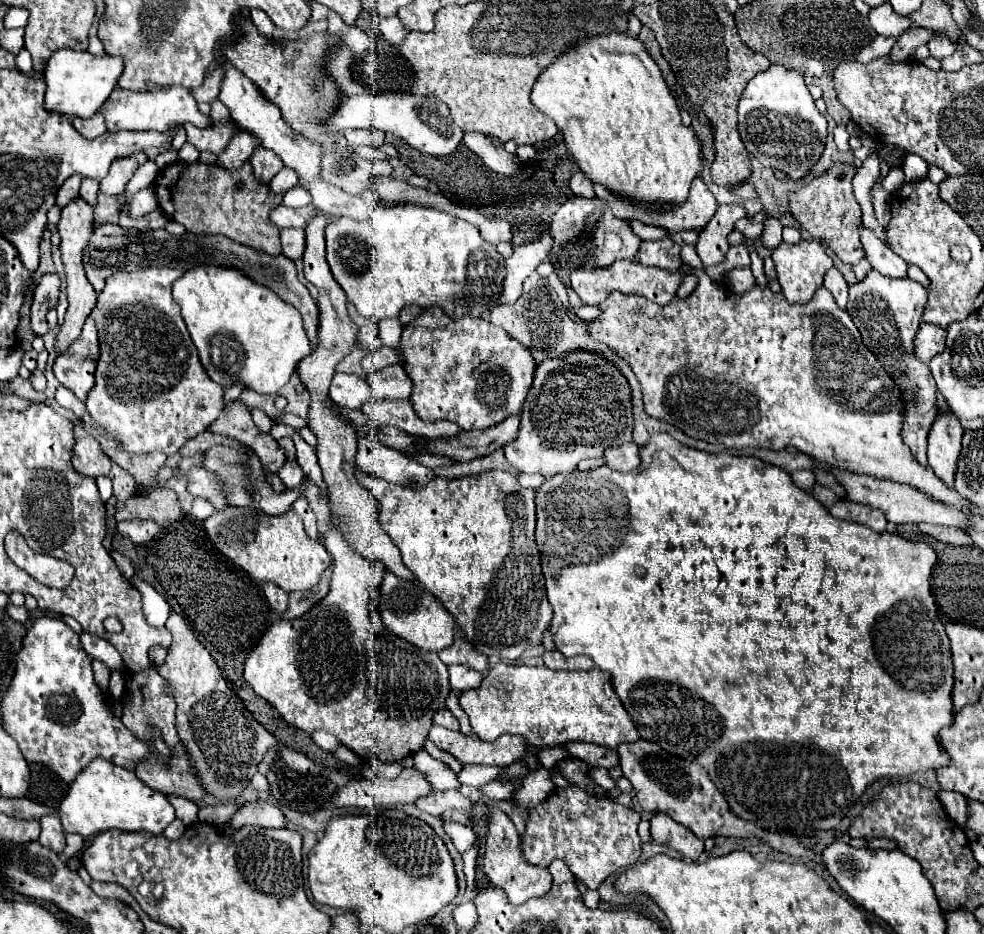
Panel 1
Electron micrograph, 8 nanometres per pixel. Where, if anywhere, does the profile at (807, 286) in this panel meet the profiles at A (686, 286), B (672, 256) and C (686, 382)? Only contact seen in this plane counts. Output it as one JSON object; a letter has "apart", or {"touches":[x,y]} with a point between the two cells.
{"A":"apart","B":"apart","C":{"touches":[798,302]}}

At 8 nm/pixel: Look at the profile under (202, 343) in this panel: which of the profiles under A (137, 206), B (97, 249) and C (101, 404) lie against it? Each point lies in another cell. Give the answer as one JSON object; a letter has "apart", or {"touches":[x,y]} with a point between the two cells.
{"A":"apart","B":{"touches":[263,286]},"C":{"touches":[189,334]}}

